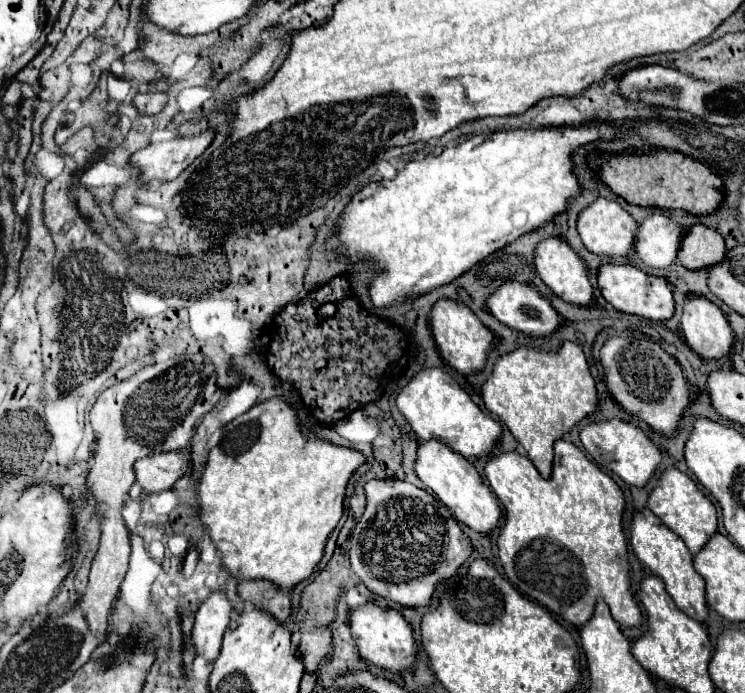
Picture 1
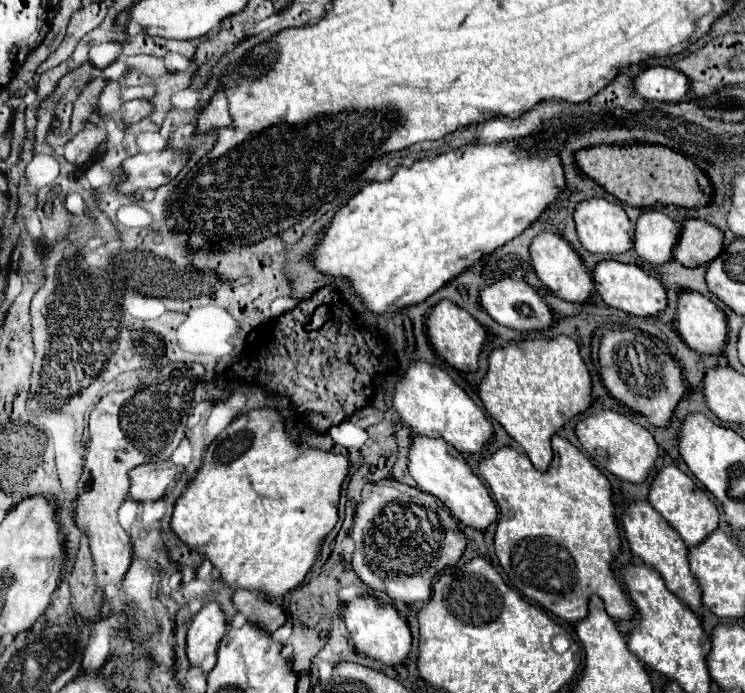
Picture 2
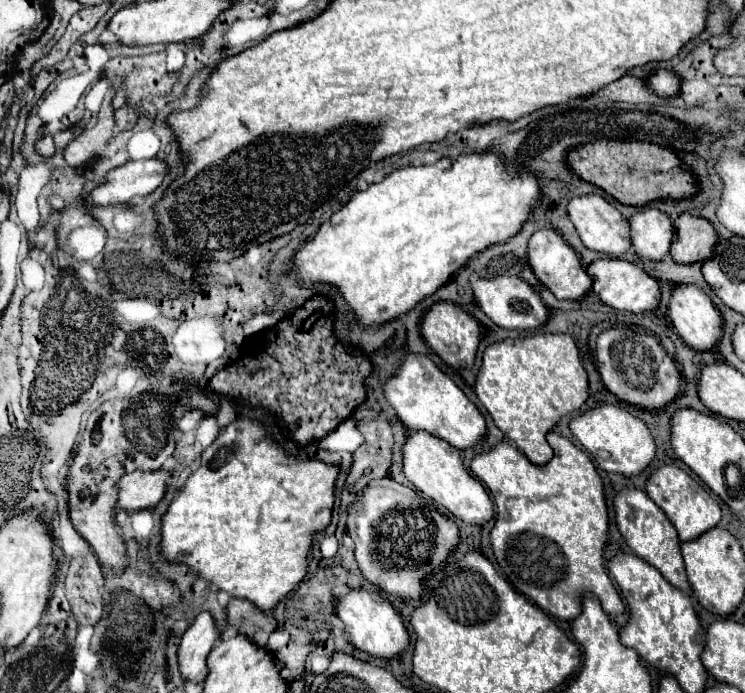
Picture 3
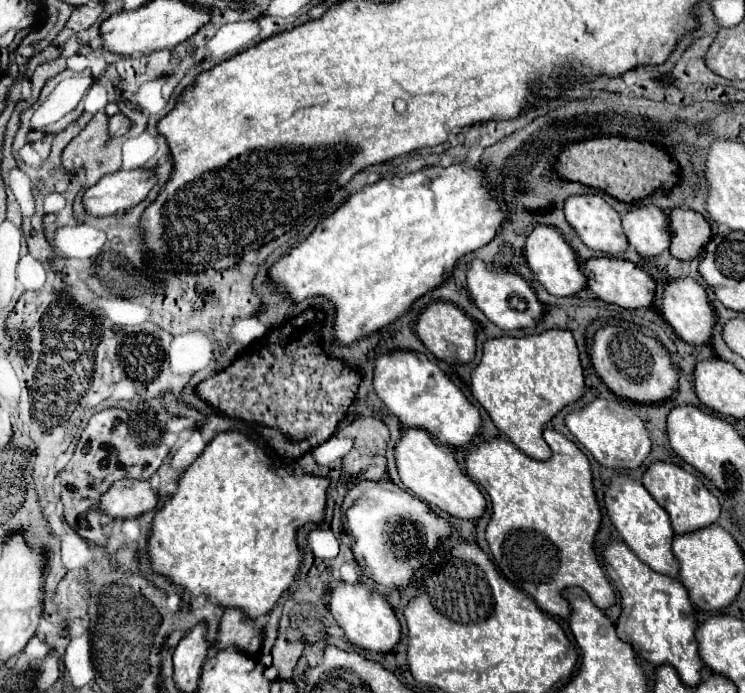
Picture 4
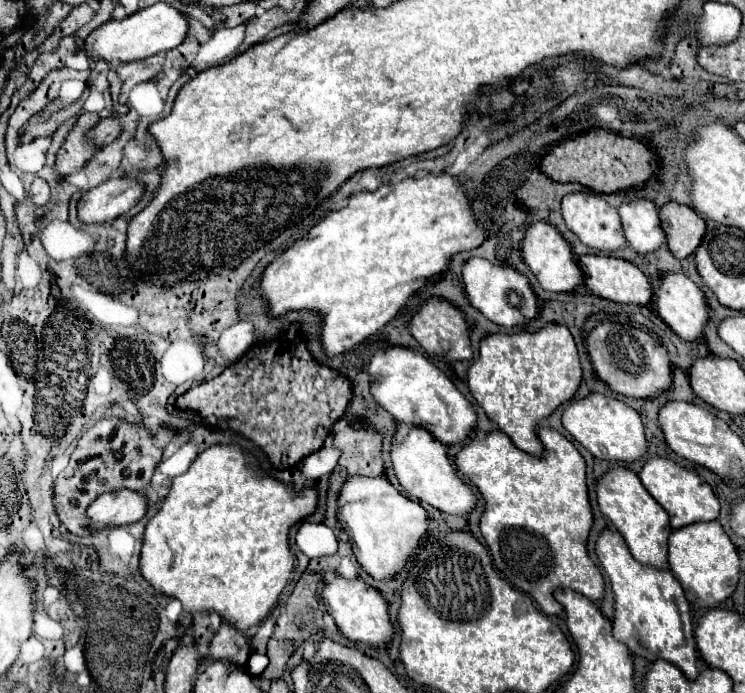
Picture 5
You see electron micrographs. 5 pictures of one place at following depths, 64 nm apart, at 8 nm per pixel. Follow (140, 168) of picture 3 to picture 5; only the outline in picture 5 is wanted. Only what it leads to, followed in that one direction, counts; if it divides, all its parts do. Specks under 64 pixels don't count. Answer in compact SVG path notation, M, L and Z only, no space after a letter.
M114 178L88 190L78 200L78 218L84 224L106 224L126 214L144 194L134 178Z

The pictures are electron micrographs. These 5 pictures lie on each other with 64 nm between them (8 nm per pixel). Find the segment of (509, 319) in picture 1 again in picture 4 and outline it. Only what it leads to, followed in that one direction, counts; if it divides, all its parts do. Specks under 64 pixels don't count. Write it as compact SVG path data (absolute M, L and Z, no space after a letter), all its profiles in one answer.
M472 260L466 270L468 292L474 304L484 312L484 316L500 326L502 330L516 330L516 328L532 328L544 314L542 302L538 302L536 294L528 286L528 282L516 272L498 272L488 268L482 260Z

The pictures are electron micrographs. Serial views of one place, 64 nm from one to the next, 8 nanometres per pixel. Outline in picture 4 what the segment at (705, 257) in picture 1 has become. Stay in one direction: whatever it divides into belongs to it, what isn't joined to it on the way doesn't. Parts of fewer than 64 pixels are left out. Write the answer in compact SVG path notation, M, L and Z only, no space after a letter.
M686 208L670 212L670 254L678 260L692 260L710 240L710 224L702 214Z

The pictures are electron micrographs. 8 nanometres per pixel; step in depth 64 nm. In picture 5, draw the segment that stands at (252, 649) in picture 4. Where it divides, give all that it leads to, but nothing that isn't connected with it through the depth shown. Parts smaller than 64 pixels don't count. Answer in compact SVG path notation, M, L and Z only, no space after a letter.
M228 624L220 626L206 654L206 658L210 660L222 660L224 664L234 664L234 666L244 666L248 662L248 656L250 656L250 646L246 634L228 628Z

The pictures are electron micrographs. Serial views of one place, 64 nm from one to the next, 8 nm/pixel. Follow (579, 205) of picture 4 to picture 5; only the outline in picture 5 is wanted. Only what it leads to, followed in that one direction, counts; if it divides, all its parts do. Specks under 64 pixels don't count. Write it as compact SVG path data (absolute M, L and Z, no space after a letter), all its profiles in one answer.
M586 192L568 194L562 200L562 216L564 216L566 226L590 248L596 248L602 252L614 252L626 244L618 210L612 208L604 198L598 198Z

